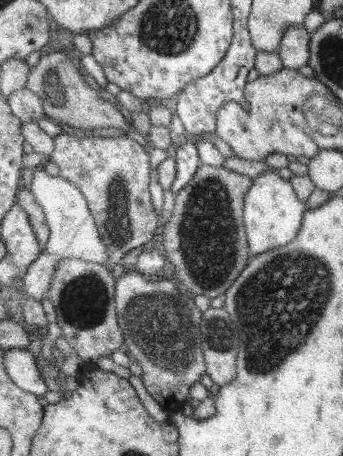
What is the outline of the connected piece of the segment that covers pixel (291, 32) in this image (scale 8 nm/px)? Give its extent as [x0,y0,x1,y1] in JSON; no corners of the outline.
[277,26,310,71]

